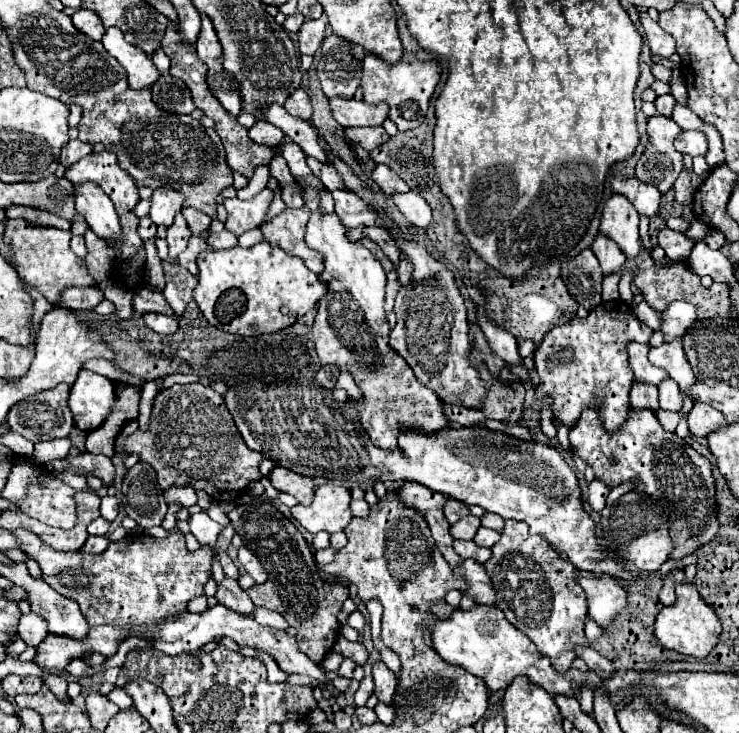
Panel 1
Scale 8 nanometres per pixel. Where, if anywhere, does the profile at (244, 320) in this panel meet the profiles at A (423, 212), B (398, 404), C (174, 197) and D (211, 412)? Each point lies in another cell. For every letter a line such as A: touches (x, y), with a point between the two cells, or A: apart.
A: apart
B: touches (326, 291)
C: apart
D: apart

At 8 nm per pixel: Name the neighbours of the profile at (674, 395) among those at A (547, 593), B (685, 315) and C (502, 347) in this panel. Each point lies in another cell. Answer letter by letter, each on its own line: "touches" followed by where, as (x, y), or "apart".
A: apart
B: apart
C: apart

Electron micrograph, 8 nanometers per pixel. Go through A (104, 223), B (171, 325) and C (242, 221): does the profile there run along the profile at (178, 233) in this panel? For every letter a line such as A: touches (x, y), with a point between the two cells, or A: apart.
A: apart
B: apart
C: apart

